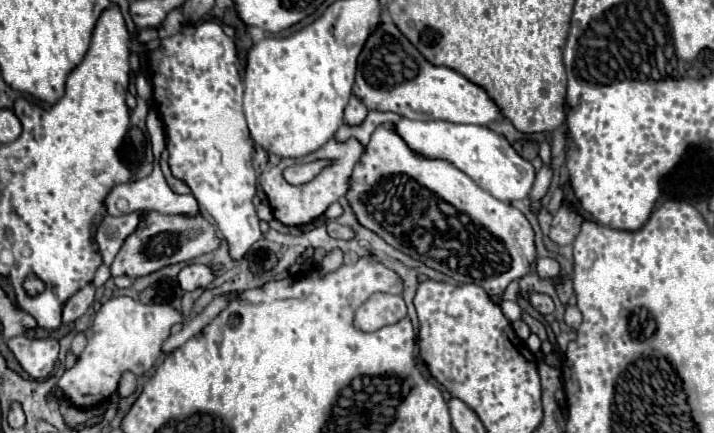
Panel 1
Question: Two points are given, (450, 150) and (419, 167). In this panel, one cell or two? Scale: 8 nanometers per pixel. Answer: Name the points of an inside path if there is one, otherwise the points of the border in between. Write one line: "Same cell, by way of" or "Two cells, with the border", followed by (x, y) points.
Two cells, with the border (394, 125), (395, 132), (398, 133), (413, 152), (431, 160), (446, 160), (450, 162), (455, 168), (467, 174), (483, 190), (487, 191)

